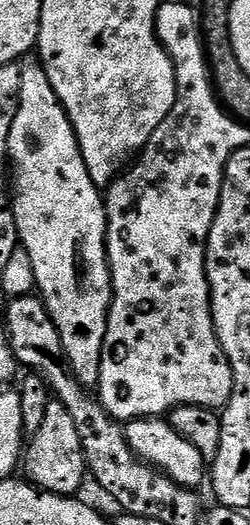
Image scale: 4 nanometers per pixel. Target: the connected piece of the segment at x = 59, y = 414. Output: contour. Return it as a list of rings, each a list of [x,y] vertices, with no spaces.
[[[52,399],[42,419],[41,428],[30,437],[25,448],[25,468],[27,464],[26,479],[34,484],[36,488],[42,488],[45,492],[52,492],[54,496],[74,497],[83,488],[83,479],[88,479],[87,459],[81,446],[81,434],[77,434],[77,426],[73,423],[73,417],[69,410],[60,400]]]

